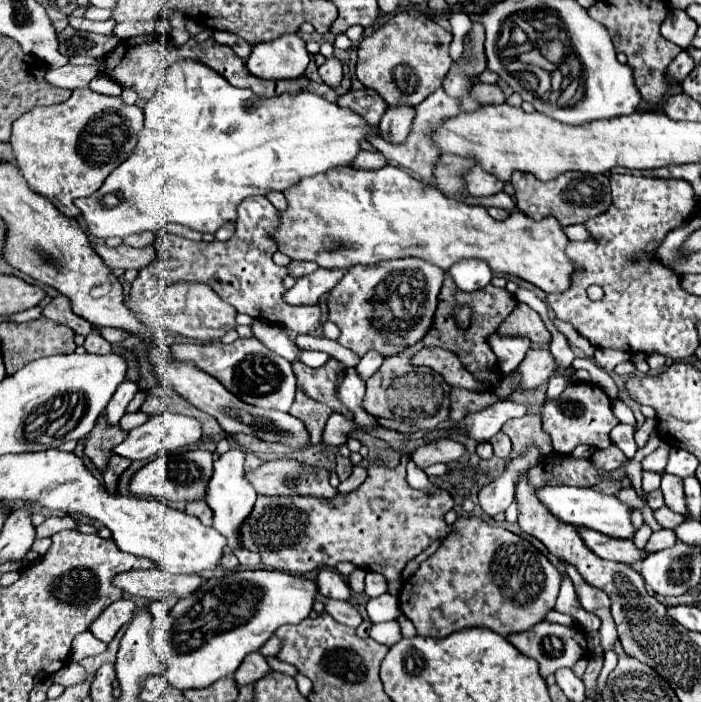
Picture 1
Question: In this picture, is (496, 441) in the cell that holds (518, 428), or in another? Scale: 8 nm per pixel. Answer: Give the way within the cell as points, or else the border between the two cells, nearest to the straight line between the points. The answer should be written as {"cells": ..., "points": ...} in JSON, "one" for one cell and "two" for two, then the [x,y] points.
{"cells":"two","points":[[501,431],[504,432],[504,434],[507,434],[510,437],[510,440],[512,441],[513,450],[510,459]]}

